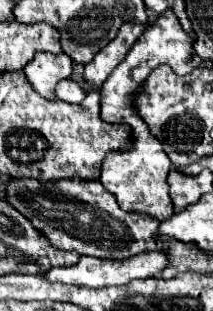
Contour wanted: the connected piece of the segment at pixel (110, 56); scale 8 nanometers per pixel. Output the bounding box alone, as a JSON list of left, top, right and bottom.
[83,23,145,87]

